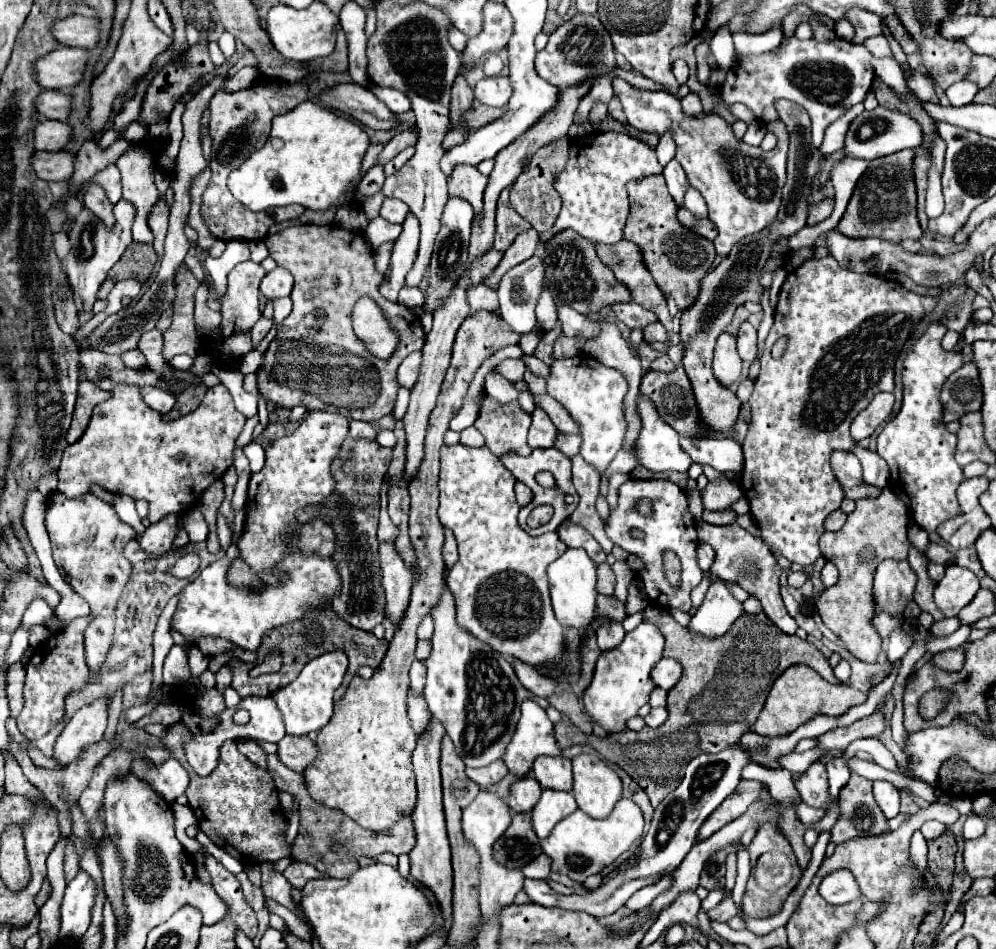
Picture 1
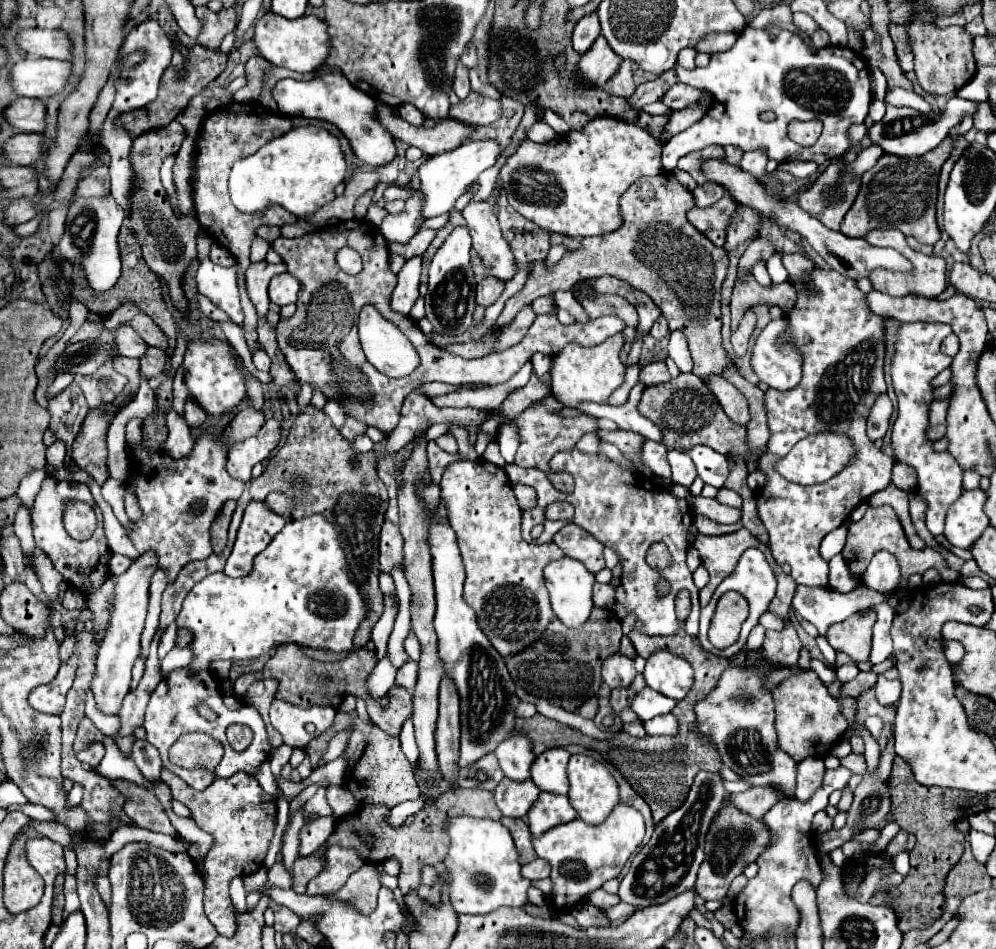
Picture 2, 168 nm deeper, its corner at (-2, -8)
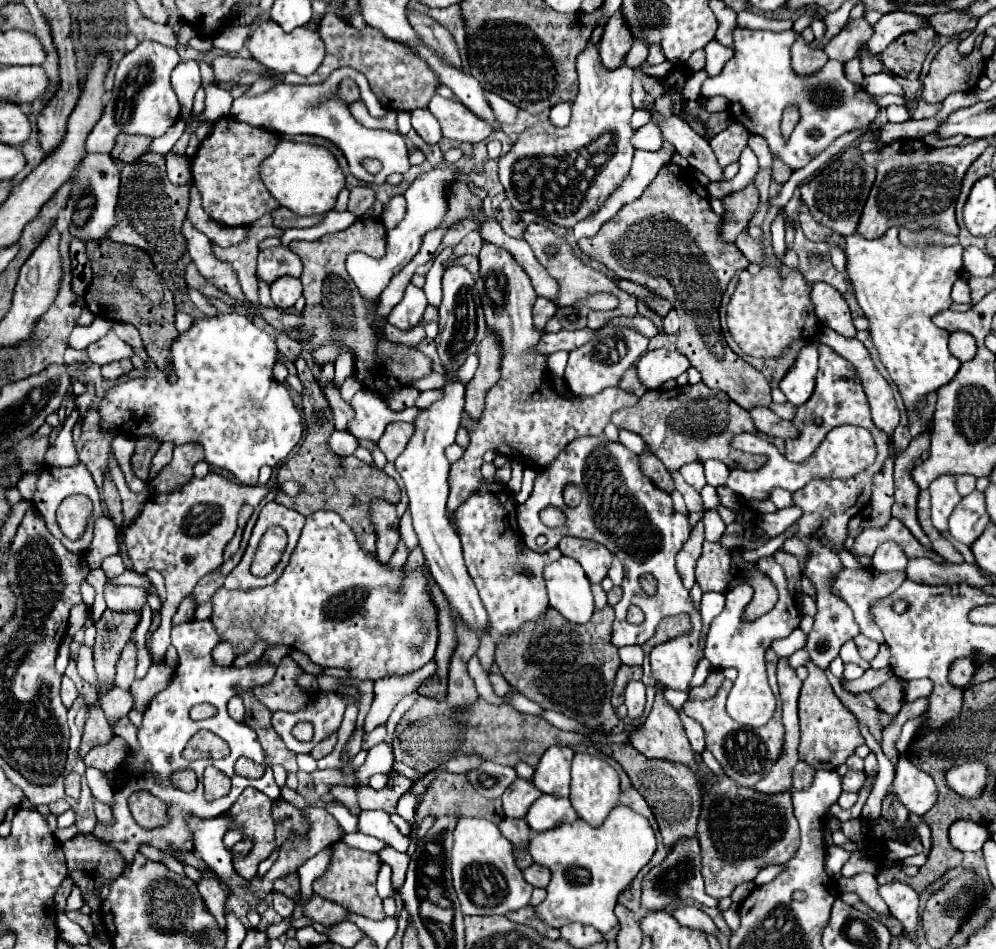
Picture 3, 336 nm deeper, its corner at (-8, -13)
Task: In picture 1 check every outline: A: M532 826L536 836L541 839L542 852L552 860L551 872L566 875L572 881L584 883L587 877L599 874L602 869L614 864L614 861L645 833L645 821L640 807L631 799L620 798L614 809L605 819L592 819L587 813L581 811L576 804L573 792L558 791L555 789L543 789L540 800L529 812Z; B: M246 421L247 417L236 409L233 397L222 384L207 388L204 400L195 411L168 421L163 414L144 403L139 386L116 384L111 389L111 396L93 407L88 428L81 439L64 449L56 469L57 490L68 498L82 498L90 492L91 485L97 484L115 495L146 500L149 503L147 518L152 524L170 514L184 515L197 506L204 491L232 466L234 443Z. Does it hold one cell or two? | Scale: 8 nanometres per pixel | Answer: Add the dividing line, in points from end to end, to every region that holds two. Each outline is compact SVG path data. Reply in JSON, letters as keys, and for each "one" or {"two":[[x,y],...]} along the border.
{"A":{"two":[[578,809],[576,808],[562,818],[541,839]]},"B":"one"}

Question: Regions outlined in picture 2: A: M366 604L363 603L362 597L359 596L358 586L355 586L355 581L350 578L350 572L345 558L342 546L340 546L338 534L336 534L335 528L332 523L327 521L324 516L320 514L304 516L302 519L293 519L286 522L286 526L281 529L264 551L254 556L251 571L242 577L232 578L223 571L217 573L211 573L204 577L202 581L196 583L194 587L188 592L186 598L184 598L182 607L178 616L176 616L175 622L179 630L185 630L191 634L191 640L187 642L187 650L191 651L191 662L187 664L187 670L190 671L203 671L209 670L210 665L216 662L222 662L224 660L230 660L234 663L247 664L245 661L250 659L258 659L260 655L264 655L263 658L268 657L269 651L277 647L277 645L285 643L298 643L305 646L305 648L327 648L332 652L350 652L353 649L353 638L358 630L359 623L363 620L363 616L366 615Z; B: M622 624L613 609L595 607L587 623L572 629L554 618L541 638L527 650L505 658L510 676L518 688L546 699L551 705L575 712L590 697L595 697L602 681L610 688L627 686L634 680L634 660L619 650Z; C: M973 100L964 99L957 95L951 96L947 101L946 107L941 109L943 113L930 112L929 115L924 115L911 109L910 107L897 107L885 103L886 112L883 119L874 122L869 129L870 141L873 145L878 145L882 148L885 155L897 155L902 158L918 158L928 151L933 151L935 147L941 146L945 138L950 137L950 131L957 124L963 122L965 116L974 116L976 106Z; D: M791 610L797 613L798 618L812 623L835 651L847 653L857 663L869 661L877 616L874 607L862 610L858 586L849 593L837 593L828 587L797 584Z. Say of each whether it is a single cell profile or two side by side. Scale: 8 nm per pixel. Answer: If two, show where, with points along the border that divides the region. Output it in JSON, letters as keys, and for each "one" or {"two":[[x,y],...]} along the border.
{"A":"one","B":{"two":[[618,650],[611,652],[601,662],[600,673],[603,680]]},"C":"one","D":{"two":[[861,610],[859,609],[843,620],[833,622],[825,630],[825,635]]}}

